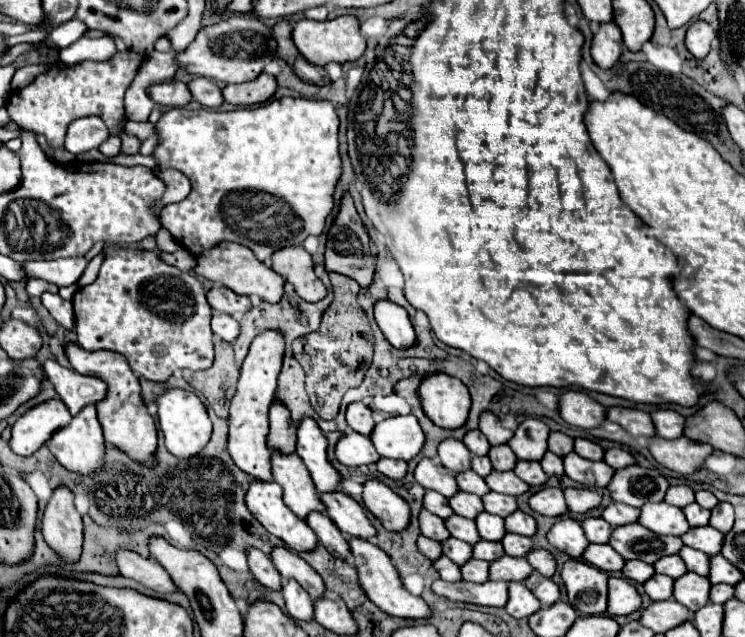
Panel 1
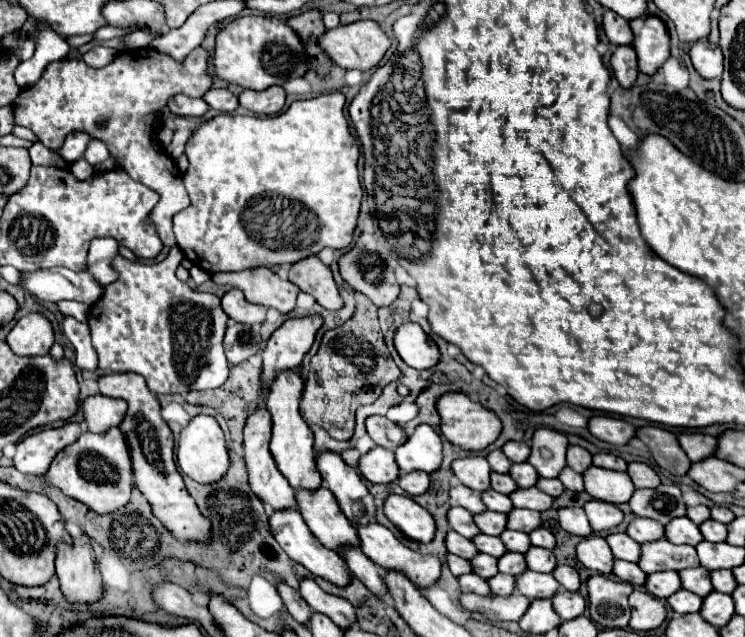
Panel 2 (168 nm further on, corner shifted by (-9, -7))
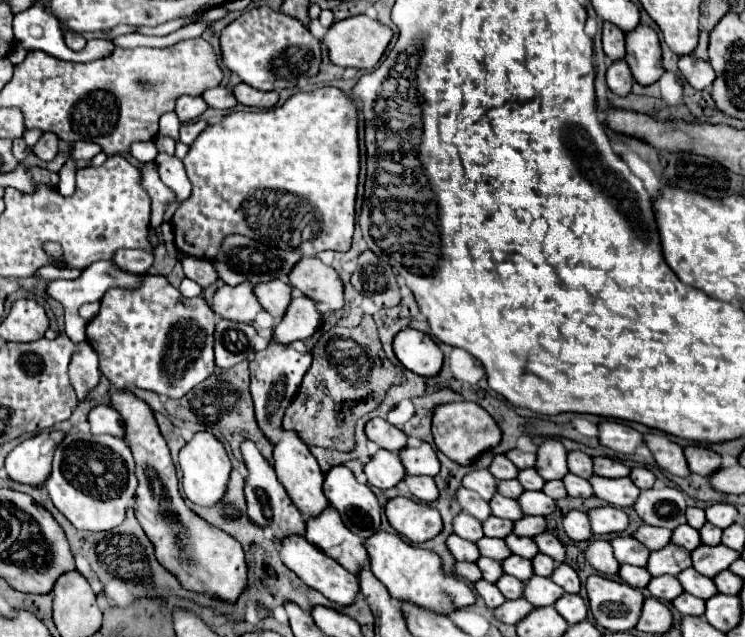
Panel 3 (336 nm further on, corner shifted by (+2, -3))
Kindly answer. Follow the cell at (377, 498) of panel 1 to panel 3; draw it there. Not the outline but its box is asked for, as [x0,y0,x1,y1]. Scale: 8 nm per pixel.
[385,498,443,542]

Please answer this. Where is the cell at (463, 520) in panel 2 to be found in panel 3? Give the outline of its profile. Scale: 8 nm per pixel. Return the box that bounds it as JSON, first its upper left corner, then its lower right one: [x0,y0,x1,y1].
[453,512,485,542]

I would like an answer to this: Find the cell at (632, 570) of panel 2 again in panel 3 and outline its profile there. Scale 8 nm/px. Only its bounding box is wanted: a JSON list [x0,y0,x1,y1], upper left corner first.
[619,566,651,588]

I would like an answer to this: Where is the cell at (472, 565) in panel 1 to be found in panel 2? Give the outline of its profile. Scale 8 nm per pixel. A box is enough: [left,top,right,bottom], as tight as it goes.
[486,574,514,596]

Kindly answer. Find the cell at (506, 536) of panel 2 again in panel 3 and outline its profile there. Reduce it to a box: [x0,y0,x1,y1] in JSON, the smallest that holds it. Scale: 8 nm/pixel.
[505,534,539,560]

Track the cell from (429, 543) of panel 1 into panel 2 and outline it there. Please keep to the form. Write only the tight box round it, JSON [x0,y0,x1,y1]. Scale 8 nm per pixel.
[446,554,472,576]

